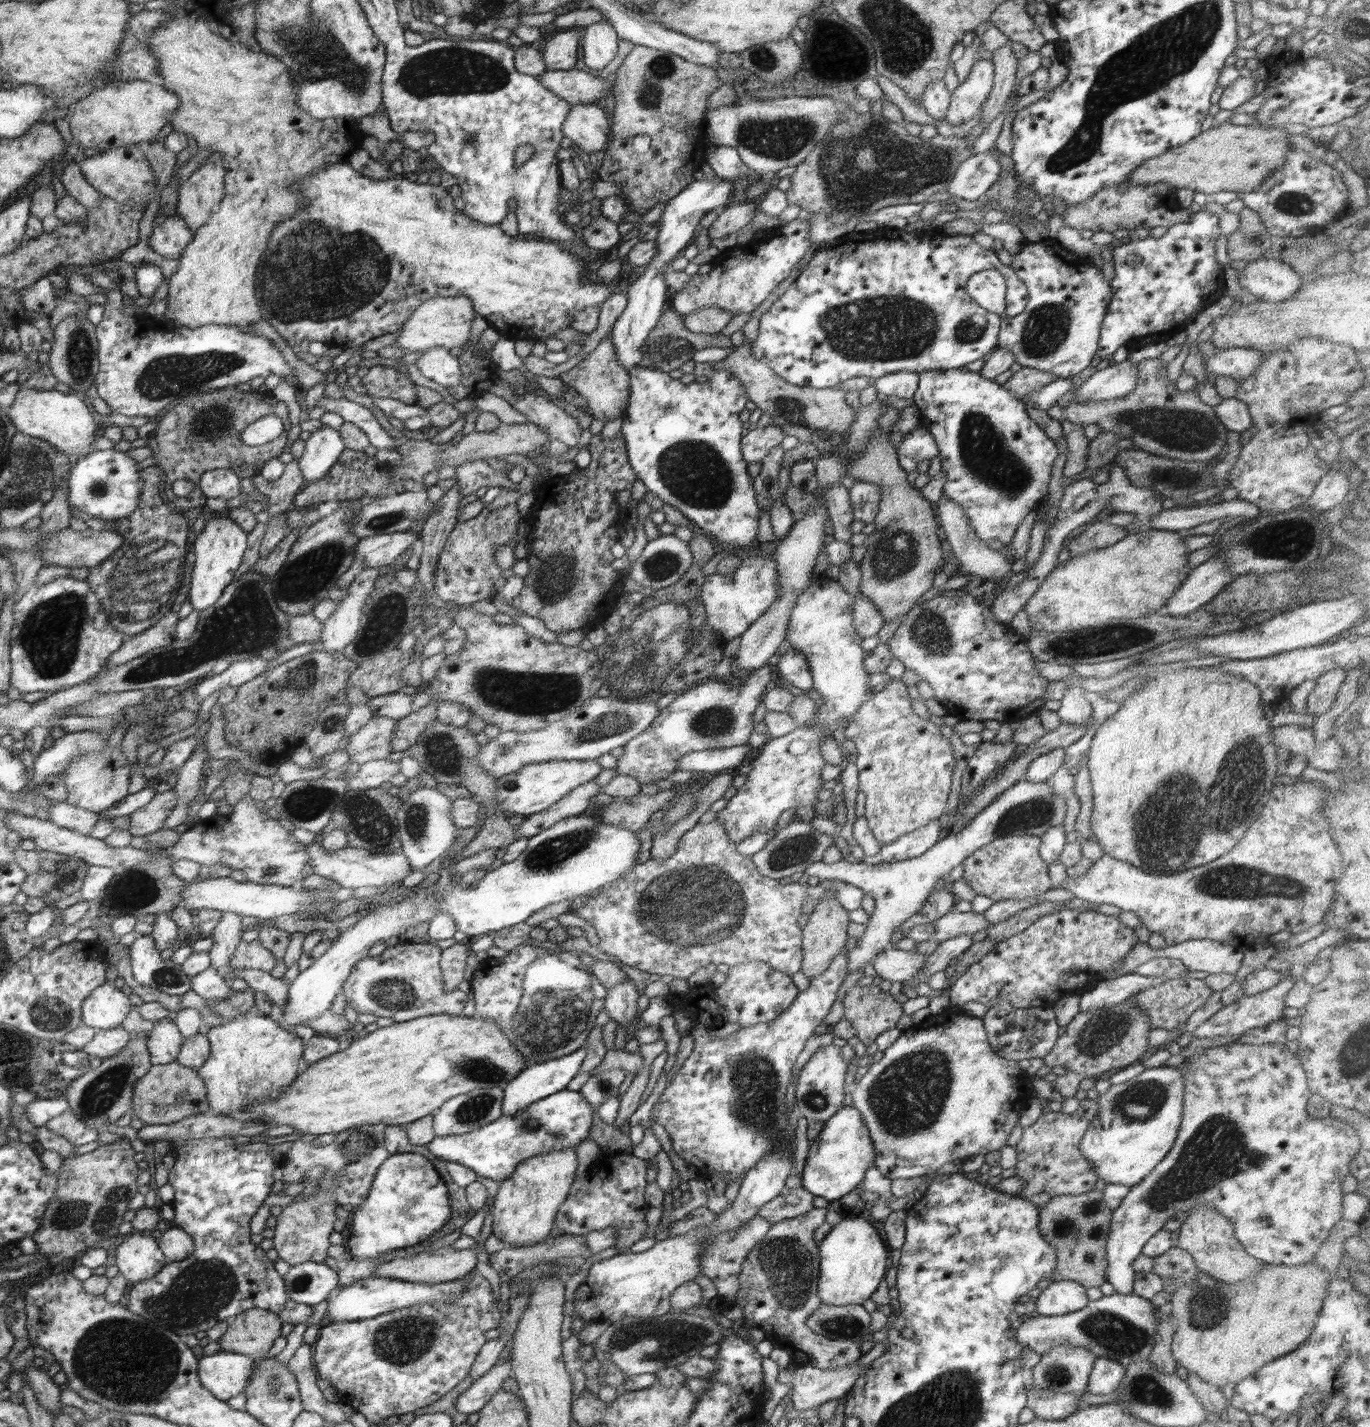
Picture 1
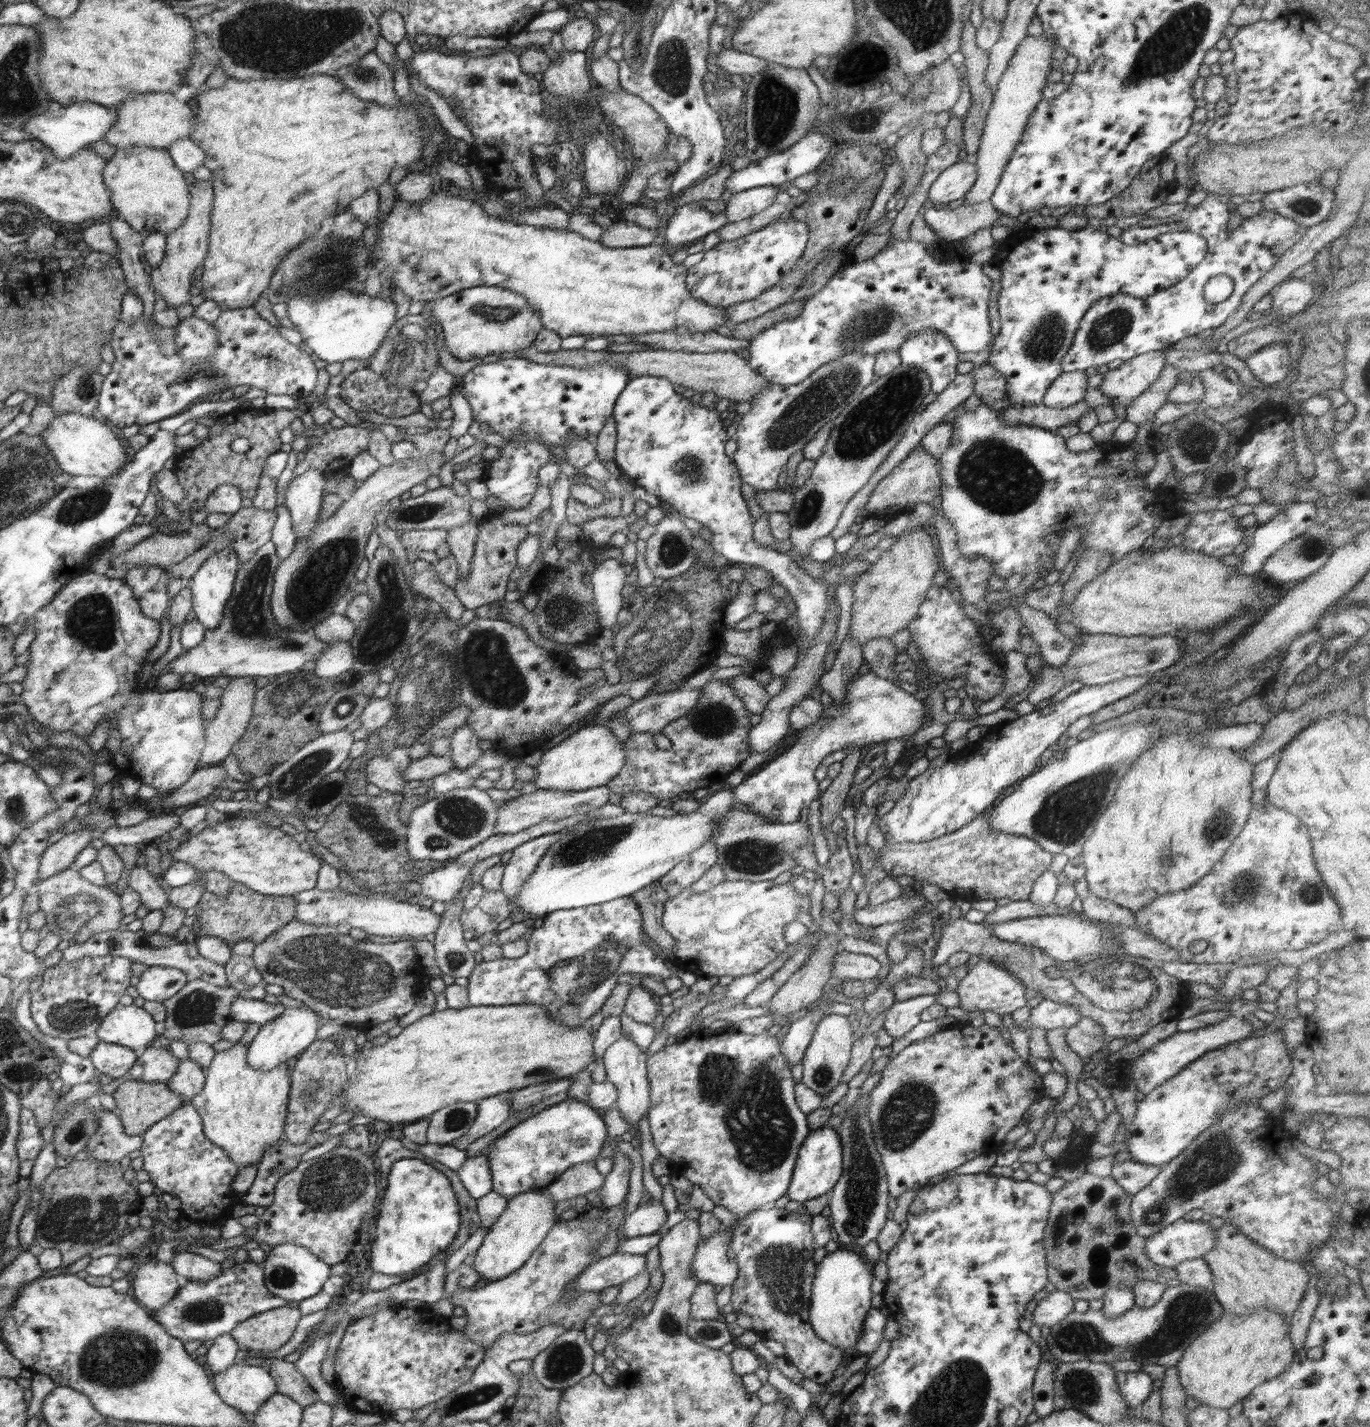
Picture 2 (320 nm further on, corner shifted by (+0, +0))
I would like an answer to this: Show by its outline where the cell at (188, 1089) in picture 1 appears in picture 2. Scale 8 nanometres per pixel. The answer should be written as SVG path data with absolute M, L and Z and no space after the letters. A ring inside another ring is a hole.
M133 1079L120 1084L112 1096L126 1132L134 1136L141 1135L184 1103L190 1102L170 1091L166 1083Z

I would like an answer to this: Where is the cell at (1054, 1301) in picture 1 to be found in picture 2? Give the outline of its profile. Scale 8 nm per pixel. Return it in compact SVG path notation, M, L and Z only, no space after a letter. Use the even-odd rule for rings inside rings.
M1056 1289L1048 1293L1044 1299L1037 1301L1034 1314L1032 1316L1033 1324L1041 1326L1054 1326L1073 1311L1075 1300L1067 1292Z

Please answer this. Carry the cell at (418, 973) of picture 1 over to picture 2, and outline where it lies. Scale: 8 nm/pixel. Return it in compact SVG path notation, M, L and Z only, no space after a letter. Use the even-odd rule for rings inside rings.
M294 918L290 921L290 924L283 926L270 938L266 939L265 942L258 944L254 949L251 956L254 965L258 972L260 972L262 979L268 984L276 984L284 988L284 995L289 996L294 1000L299 1000L308 1005L312 1011L316 1011L316 1015L320 1016L322 1020L338 1020L346 1024L349 1027L359 1028L360 1031L368 1031L373 1026L378 1026L380 1023L384 1022L398 1022L398 1019L406 1014L410 1014L416 1006L418 1006L418 994L422 994L425 989L430 989L430 973L426 971L426 966L420 963L420 958L418 957L418 952L414 948L414 942L412 939L405 938L398 942L394 942L394 938L374 938L374 942L366 940L364 942L352 939L349 935L340 935L336 928L333 926L323 924L319 925L316 923L305 923L298 918ZM429 978L429 983L424 984L423 979Z

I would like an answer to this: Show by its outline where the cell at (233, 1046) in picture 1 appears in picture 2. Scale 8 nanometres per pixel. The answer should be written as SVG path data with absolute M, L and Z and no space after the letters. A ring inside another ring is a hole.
M236 1042L230 1049L217 1052L205 1074L204 1089L190 1100L190 1104L199 1112L204 1126L205 1137L209 1138L214 1146L219 1146L232 1158L239 1168L260 1164L265 1156L265 1150L271 1144L279 1144L285 1136L285 1125L288 1102L293 1080L290 1080L292 1068L283 1063L272 1070L254 1070L248 1063L248 1044Z

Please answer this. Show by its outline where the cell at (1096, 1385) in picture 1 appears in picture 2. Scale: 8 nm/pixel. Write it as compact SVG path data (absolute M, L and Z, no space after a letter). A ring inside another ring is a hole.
M1146 1368L1136 1372L1115 1372L1119 1390L1128 1408L1138 1411L1142 1403L1150 1396L1155 1384L1152 1374L1153 1372Z

